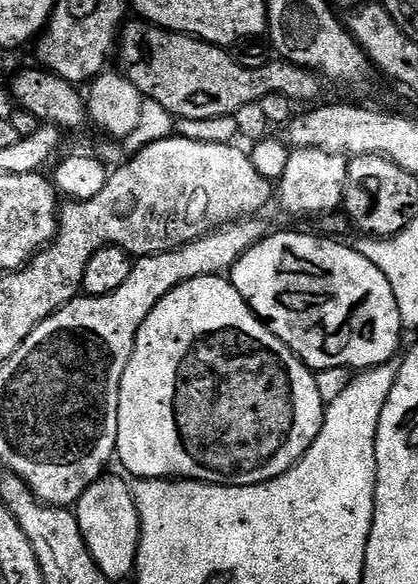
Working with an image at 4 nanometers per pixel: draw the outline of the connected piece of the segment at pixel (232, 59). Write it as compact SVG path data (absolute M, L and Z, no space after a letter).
M128 22L117 40L117 55L119 51L119 63L123 66L121 74L133 81L148 100L163 105L176 120L234 116L245 105L262 103L267 95L284 95L296 104L311 105L323 91L324 80L308 67L272 61L260 71L254 71L243 67L230 50L216 43L166 31L154 23L138 22Z

